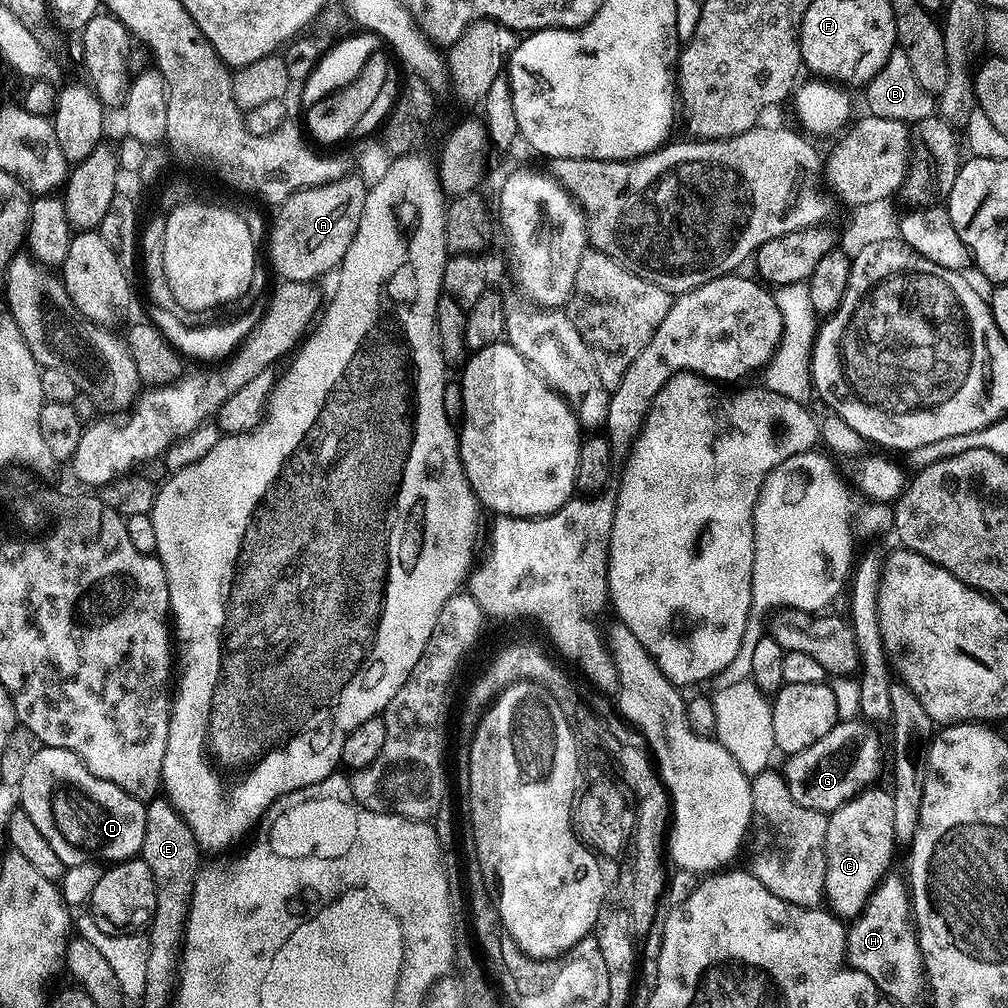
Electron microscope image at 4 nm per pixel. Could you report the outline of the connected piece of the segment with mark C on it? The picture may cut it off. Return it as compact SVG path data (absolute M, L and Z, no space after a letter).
M876 787L865 788L863 792L845 802L841 808L836 809L828 816L826 846L824 847L826 850L826 886L824 892L827 907L841 918L859 916L878 882L882 877L887 876L893 867L892 851L898 847L898 841L894 834L894 798L887 787L885 789Z

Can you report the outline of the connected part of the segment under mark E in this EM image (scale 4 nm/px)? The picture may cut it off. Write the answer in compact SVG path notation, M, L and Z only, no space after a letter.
M153 798L146 804L146 838L142 858L146 866L154 874L156 887L156 905L152 922L146 929L149 942L149 962L146 965L146 988L144 996L152 996L152 1000L162 1000L169 1003L174 992L174 981L178 976L178 957L186 940L186 925L188 922L188 907L196 891L196 874L201 871L202 849L192 833L192 828L186 823L182 814L166 798Z

